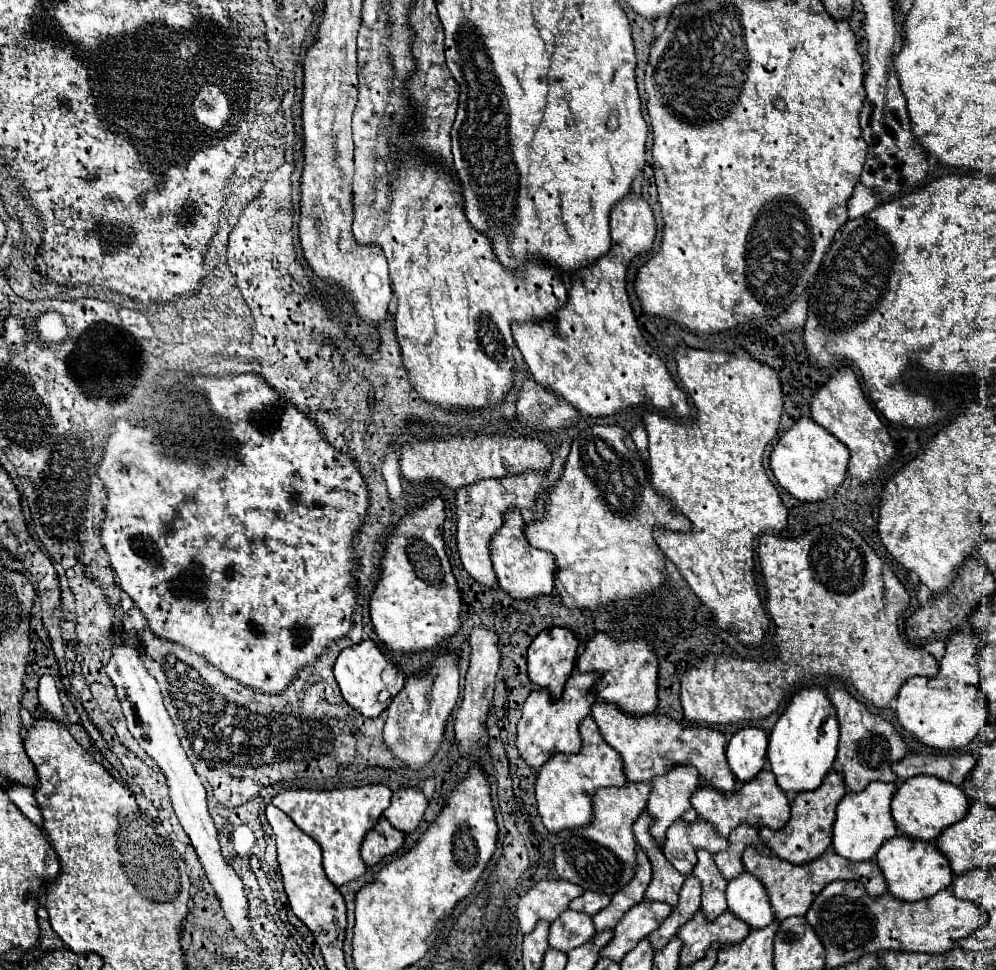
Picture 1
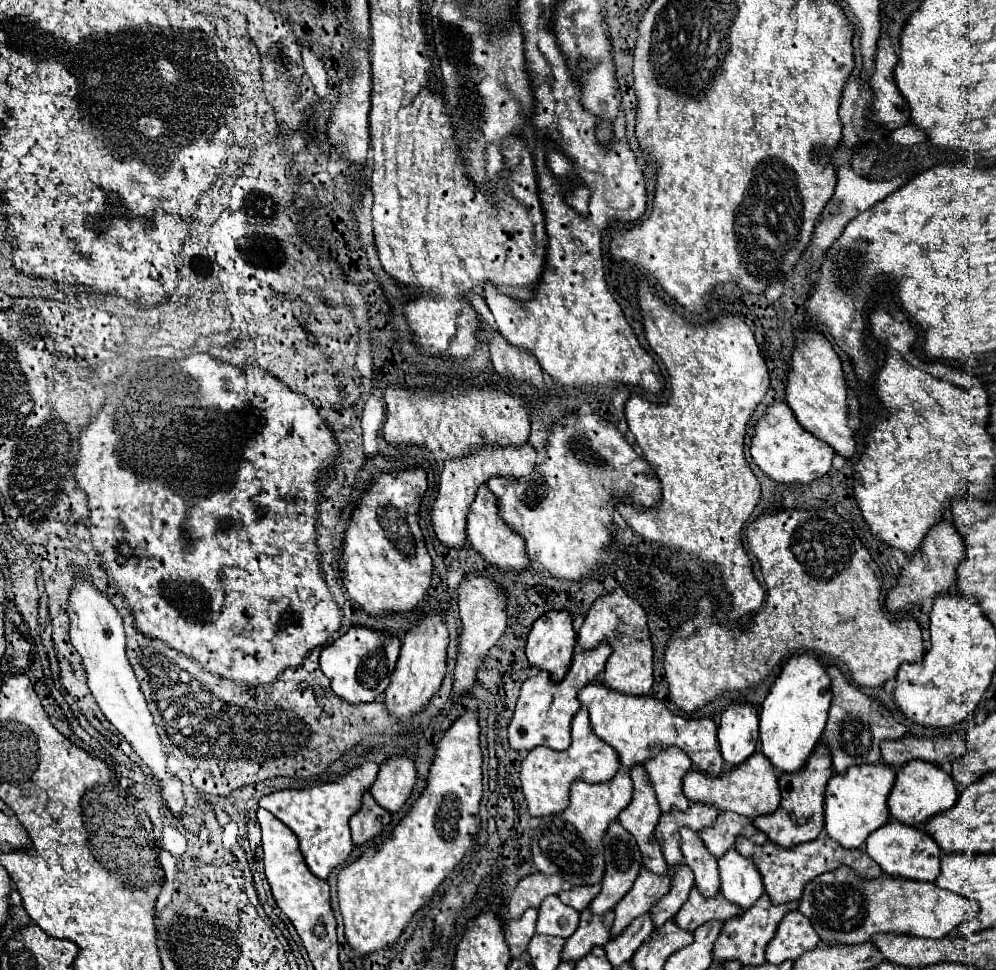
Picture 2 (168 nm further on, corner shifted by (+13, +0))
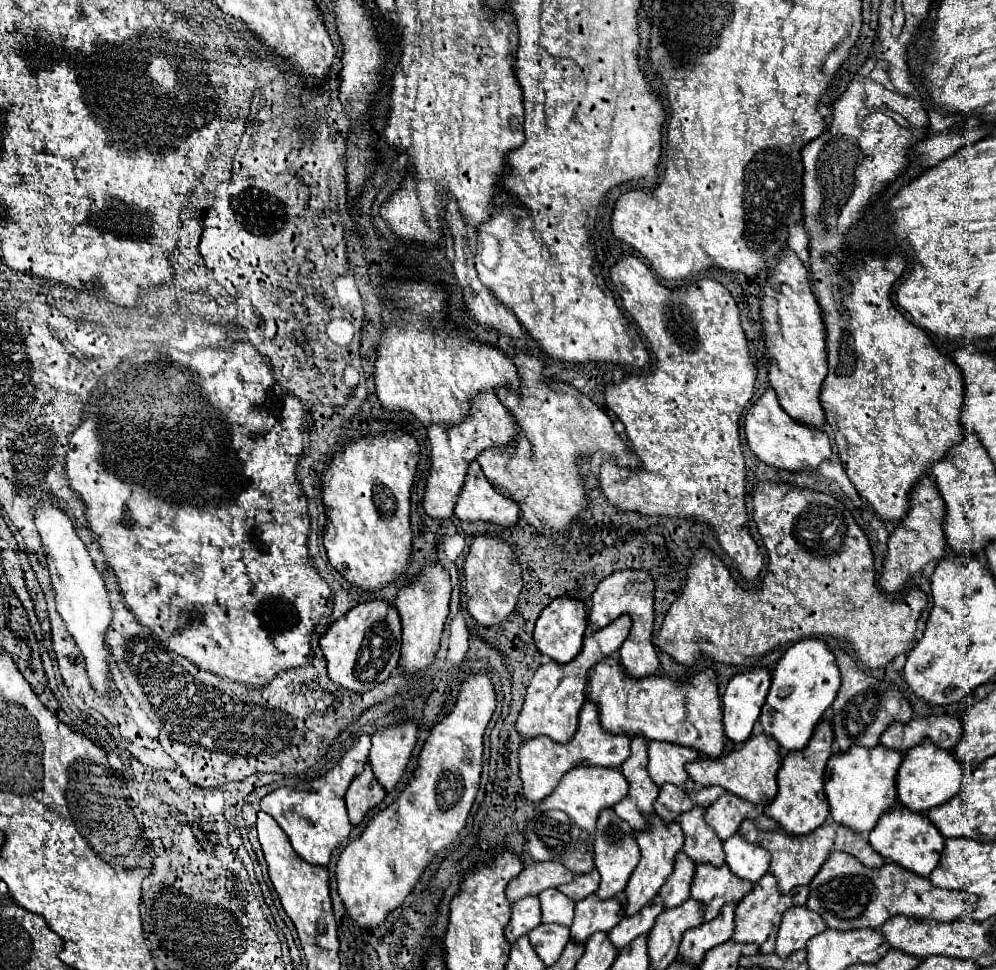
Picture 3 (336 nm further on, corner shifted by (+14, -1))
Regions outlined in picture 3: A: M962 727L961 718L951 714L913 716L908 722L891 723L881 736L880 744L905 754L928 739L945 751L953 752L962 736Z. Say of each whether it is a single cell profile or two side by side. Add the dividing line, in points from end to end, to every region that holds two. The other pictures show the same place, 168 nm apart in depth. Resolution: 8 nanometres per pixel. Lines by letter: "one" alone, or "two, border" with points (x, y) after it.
A: one

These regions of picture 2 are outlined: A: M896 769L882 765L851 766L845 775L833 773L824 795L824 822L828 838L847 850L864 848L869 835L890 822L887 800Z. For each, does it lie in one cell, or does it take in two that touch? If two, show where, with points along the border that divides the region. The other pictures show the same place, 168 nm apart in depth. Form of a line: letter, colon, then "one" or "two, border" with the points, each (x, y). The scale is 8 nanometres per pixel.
A: one

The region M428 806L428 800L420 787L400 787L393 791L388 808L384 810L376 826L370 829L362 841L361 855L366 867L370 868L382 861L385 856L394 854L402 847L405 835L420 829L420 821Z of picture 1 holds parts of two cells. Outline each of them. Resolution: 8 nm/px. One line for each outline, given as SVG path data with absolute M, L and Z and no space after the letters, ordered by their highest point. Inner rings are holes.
M400 787L393 791L383 816L390 821L394 829L408 835L420 829L420 821L427 806L428 800L420 787Z
M382 815L362 841L361 855L366 867L370 868L385 856L396 853L402 847L404 838L401 830L394 829L390 821Z

